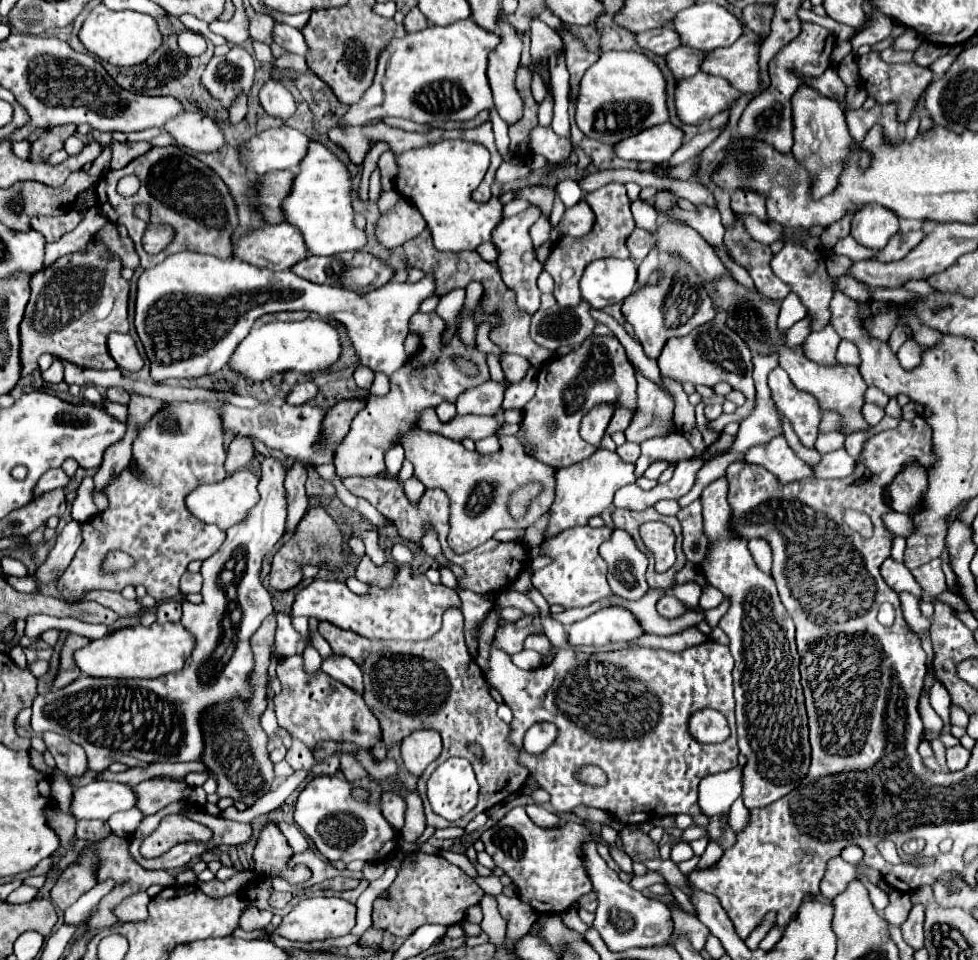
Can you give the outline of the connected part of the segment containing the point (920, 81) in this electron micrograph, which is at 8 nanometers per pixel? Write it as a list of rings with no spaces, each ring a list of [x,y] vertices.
[[[870,51],[870,53],[858,57],[858,75],[860,75],[860,85],[866,89],[868,97],[872,97],[878,105],[884,105],[884,103],[898,105],[896,121],[900,121],[900,125],[908,123],[908,119],[914,113],[914,107],[920,101],[922,91],[926,89],[926,85],[934,77],[934,73],[928,67],[920,67],[914,61],[910,61],[910,63],[886,63],[878,51]]]

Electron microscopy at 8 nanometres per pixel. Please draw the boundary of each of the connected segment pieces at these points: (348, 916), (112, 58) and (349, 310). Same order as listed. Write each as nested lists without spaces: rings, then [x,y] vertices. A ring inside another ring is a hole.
[[[308,897],[308,899],[298,901],[298,905],[284,917],[276,933],[292,941],[314,943],[314,941],[324,941],[330,937],[348,935],[354,925],[356,925],[356,905],[354,903],[340,899],[340,897]]]
[[[100,3],[84,21],[80,29],[80,41],[92,55],[116,67],[134,67],[148,59],[162,45],[162,35],[154,17],[136,11],[110,11],[106,5]]]
[[[182,251],[166,257],[164,263],[146,269],[138,279],[138,297],[136,297],[136,317],[134,325],[144,343],[146,355],[150,359],[150,373],[154,381],[162,381],[168,377],[178,379],[194,379],[202,375],[210,375],[220,371],[232,357],[234,349],[248,335],[252,323],[266,313],[280,311],[310,311],[324,319],[340,321],[346,327],[346,333],[360,357],[360,363],[370,367],[372,371],[382,371],[392,375],[398,367],[408,361],[404,351],[404,339],[408,335],[408,321],[420,309],[422,301],[434,297],[436,283],[432,275],[424,275],[418,283],[388,283],[372,293],[358,295],[354,291],[332,287],[332,285],[316,285],[298,277],[292,271],[270,271],[260,269],[250,263],[244,263],[236,257],[218,259],[204,253]]]

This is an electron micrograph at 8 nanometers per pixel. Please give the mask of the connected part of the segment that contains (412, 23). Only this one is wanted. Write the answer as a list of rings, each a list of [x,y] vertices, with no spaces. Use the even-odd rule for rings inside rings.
[[[414,7],[414,9],[410,9],[410,13],[406,15],[406,19],[404,19],[404,27],[406,27],[406,31],[408,33],[416,33],[416,31],[422,31],[422,29],[426,29],[430,23],[428,23],[428,19],[420,13],[420,9],[418,7]]]

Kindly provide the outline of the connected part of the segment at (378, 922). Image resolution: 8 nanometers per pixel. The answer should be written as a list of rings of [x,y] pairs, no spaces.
[[[414,853],[412,859],[402,861],[394,883],[386,897],[378,897],[372,905],[372,927],[390,931],[396,937],[410,937],[420,925],[440,923],[456,925],[466,917],[466,909],[480,901],[484,891],[460,867],[448,863],[440,855]]]

